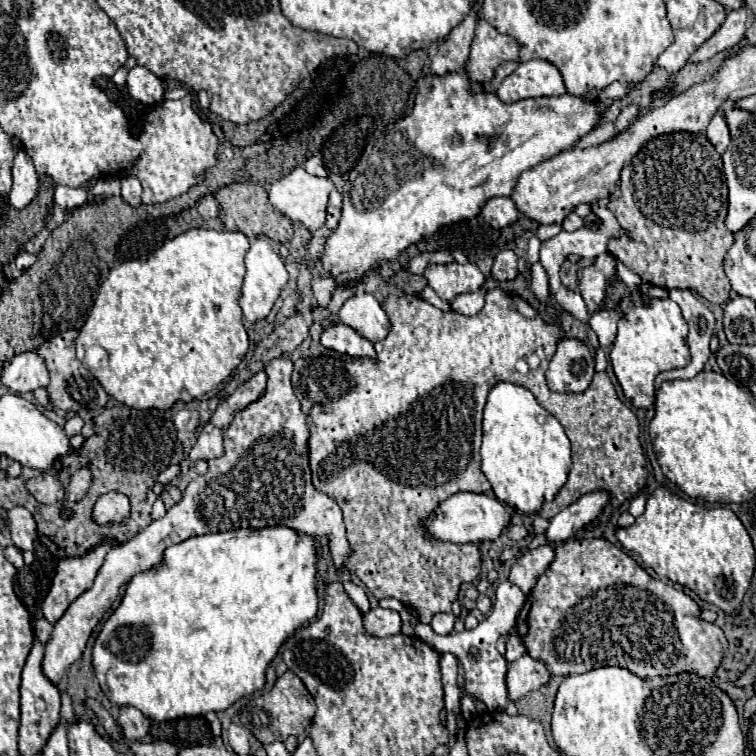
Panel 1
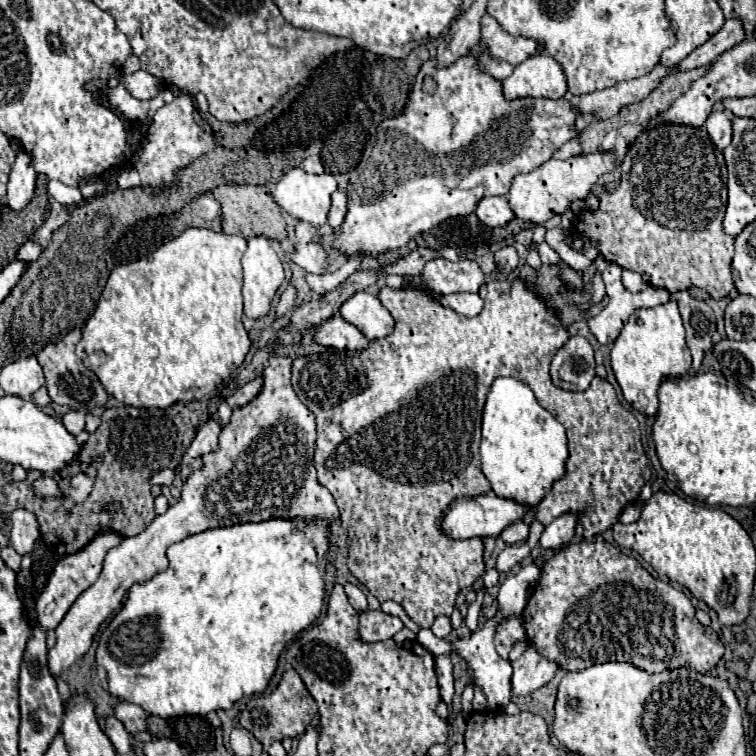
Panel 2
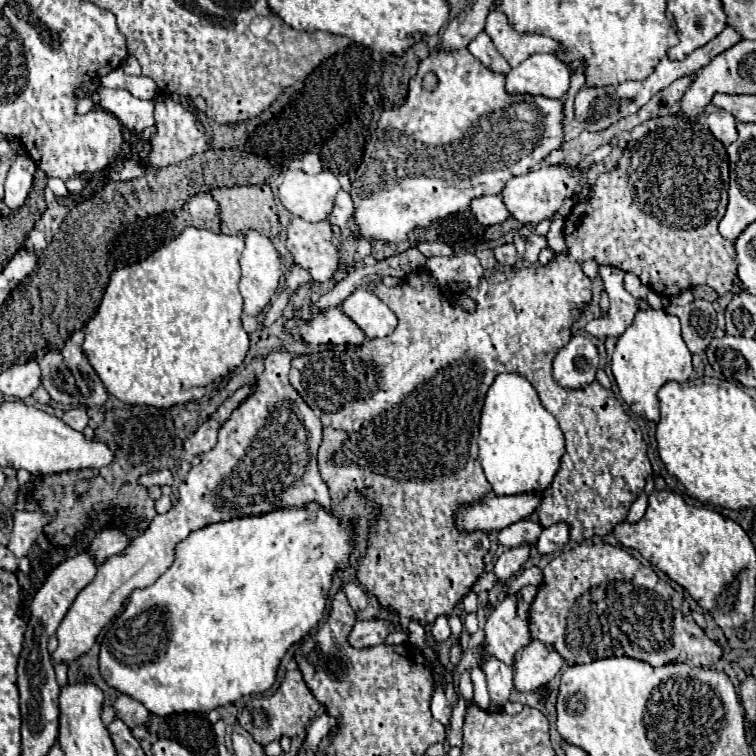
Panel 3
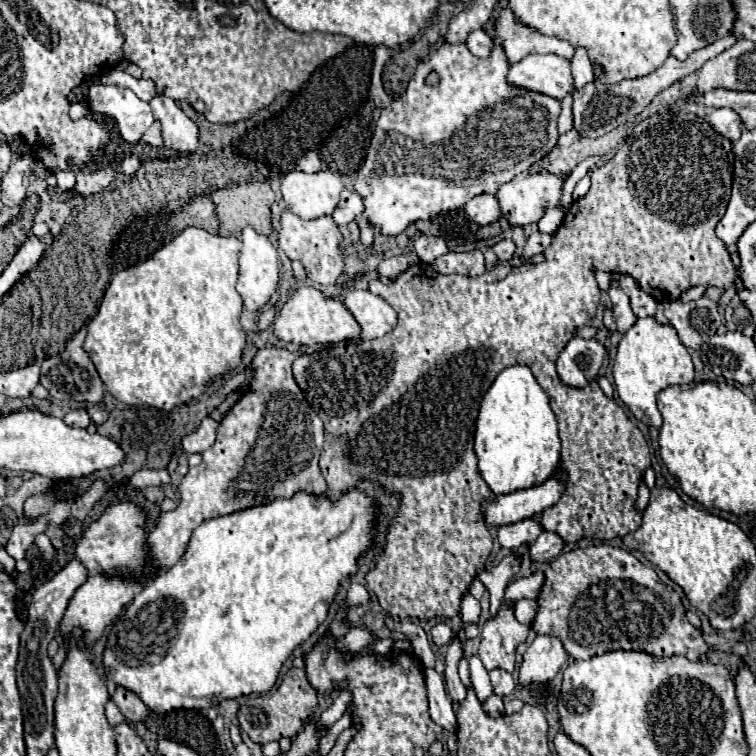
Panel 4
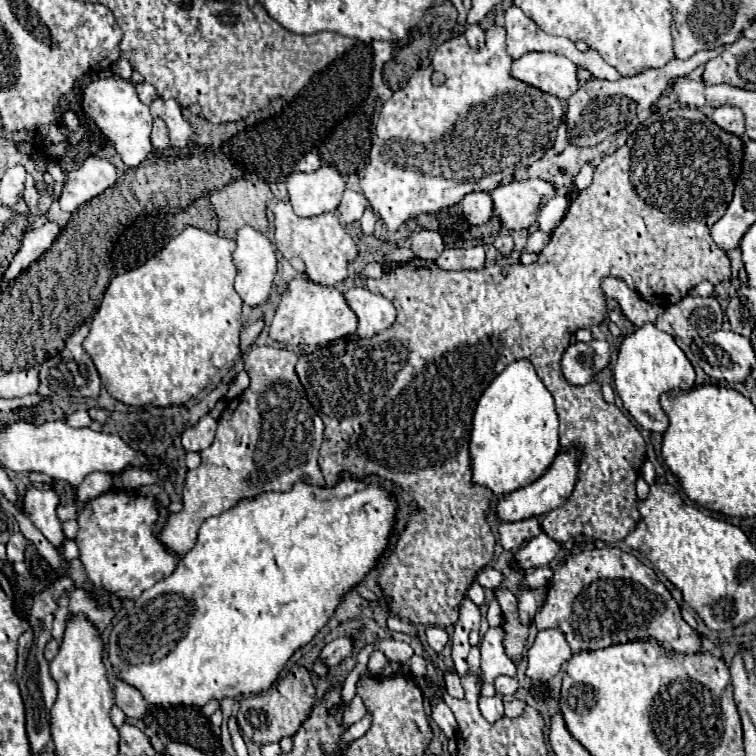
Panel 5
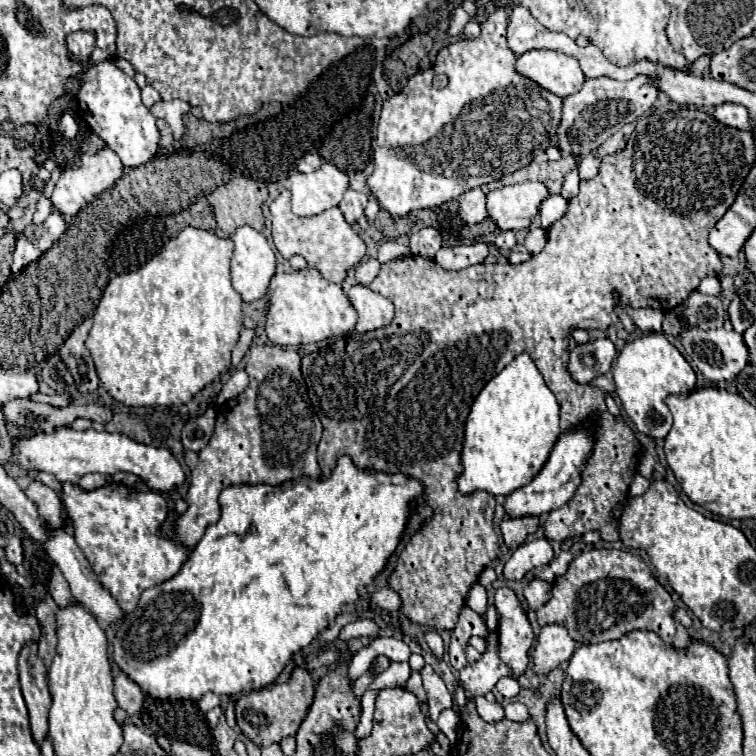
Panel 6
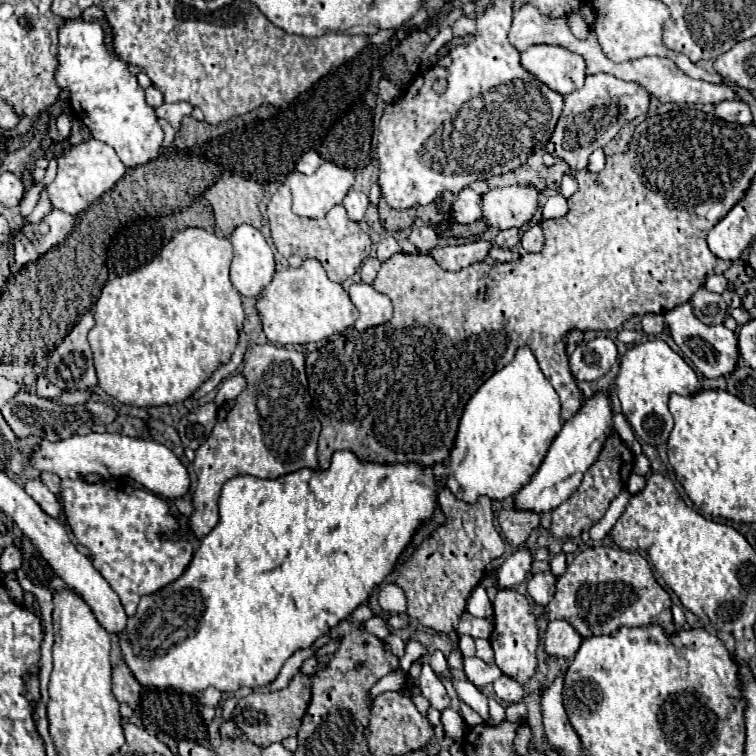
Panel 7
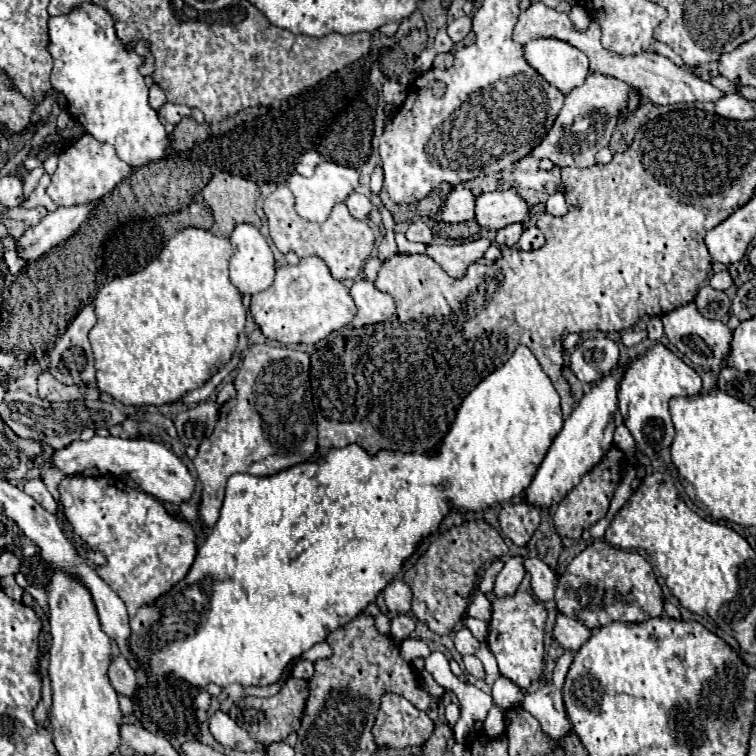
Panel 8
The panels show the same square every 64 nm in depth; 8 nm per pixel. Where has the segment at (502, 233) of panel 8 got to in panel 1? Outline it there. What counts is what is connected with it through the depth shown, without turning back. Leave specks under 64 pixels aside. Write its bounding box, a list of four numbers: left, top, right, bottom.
[492,250,518,280]

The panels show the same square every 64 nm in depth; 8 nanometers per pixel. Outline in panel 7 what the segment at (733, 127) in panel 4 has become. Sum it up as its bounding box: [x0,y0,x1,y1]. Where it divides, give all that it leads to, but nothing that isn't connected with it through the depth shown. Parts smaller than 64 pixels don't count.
[716,100,752,124]

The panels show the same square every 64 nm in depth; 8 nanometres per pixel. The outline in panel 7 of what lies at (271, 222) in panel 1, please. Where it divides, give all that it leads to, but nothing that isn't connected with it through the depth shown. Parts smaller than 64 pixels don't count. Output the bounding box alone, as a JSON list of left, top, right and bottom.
[204,176,264,238]

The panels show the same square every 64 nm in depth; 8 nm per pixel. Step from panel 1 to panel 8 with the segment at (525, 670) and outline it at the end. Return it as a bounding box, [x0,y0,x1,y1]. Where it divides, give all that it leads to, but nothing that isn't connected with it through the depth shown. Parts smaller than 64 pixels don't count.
[552,614,590,652]

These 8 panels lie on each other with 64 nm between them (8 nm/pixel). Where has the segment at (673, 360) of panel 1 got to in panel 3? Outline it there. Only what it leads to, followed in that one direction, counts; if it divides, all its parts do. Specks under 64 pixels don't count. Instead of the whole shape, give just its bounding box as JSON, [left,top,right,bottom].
[612,310,692,422]

